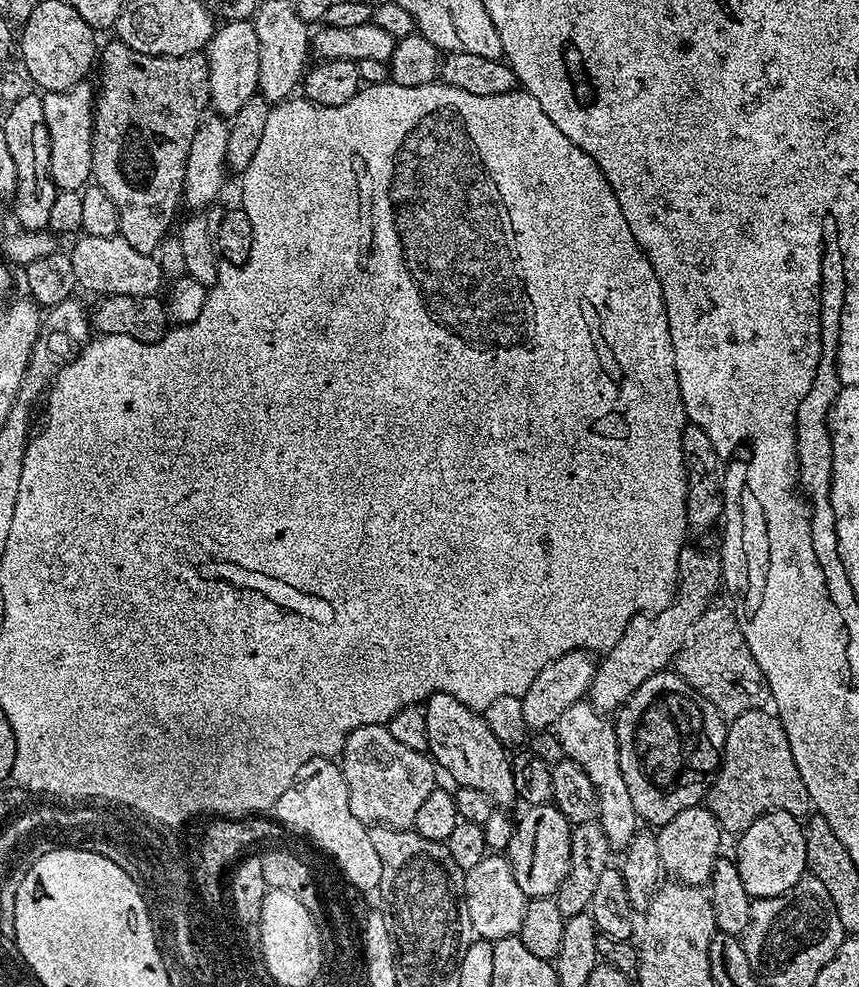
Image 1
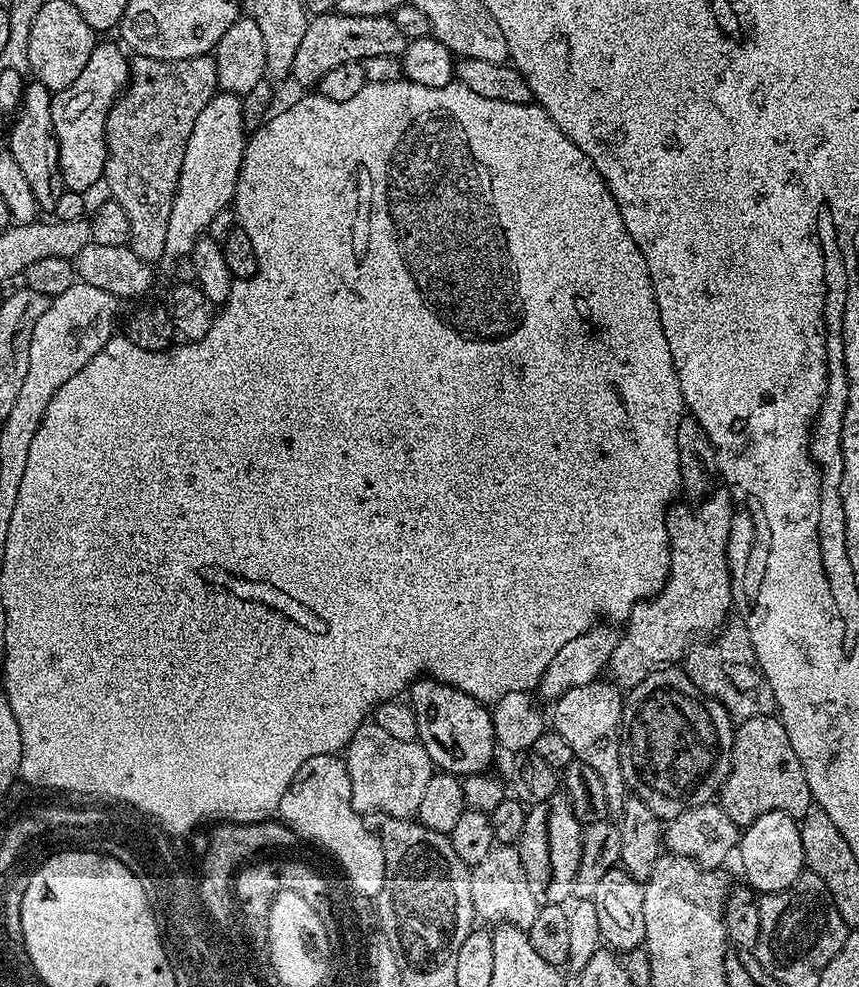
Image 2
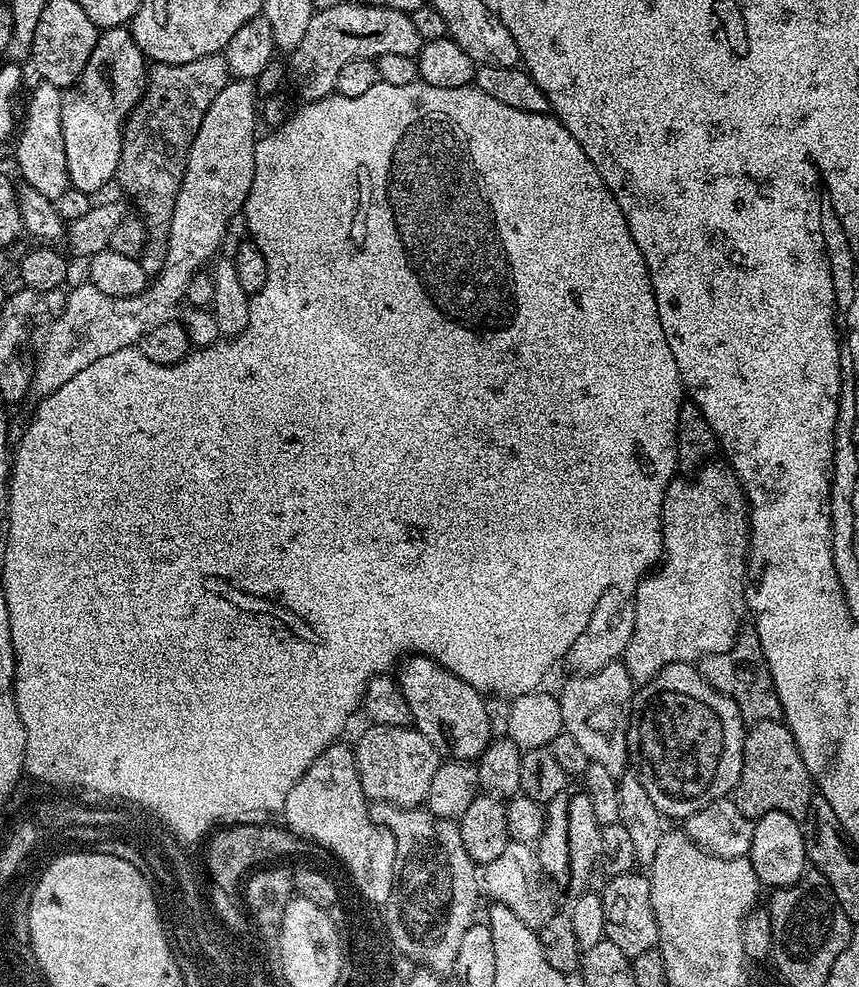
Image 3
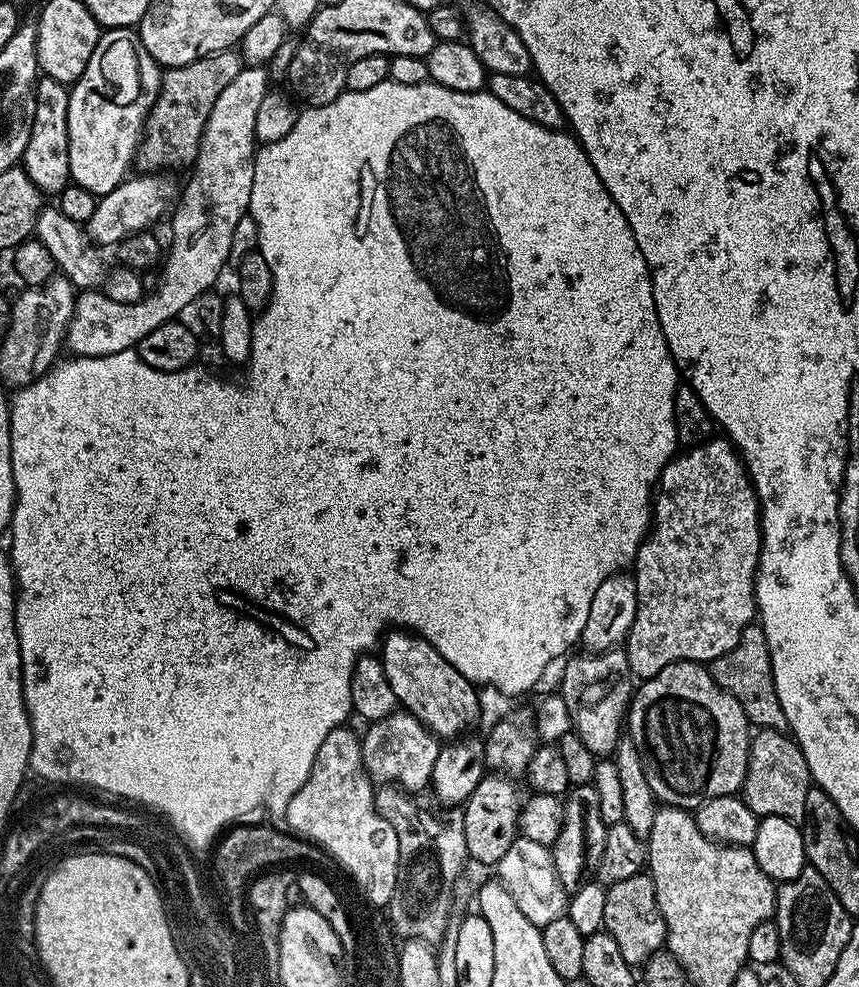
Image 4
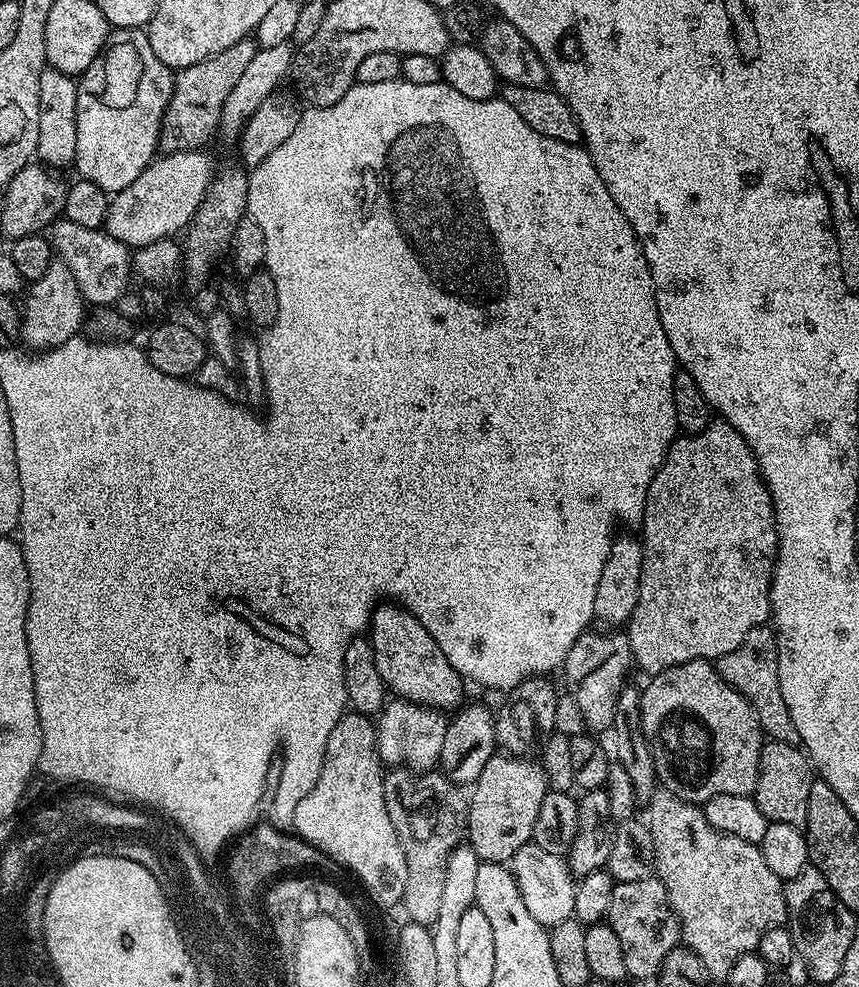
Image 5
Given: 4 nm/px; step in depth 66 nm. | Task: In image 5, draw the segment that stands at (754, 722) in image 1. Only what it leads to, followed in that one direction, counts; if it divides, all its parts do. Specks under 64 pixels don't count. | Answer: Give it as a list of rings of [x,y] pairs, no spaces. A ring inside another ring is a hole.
[[[768,740],[760,755],[760,773],[754,793],[758,810],[762,810],[762,814],[773,824],[789,824],[803,830],[813,779],[814,769],[797,745]]]

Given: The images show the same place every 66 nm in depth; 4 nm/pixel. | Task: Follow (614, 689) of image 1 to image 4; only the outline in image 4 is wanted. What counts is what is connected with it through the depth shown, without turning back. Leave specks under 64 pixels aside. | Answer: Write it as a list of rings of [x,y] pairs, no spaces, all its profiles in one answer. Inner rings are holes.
[[[713,438],[701,443],[691,445],[687,450],[681,451],[672,457],[672,461],[665,466],[660,475],[660,482],[654,489],[654,503],[652,505],[652,527],[644,541],[636,551],[634,561],[634,579],[636,593],[638,594],[638,610],[634,614],[634,626],[630,626],[626,651],[628,661],[632,667],[632,675],[636,678],[647,678],[658,674],[666,666],[679,660],[694,660],[697,662],[711,662],[722,654],[734,650],[742,638],[742,630],[757,619],[756,610],[756,567],[760,561],[760,499],[752,489],[752,478],[740,459],[739,452],[727,438]]]

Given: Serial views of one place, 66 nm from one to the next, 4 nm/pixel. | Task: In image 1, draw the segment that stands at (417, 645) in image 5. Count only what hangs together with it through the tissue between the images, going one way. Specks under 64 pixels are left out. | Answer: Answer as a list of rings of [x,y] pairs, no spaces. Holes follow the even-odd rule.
[[[441,692],[423,701],[422,711],[426,718],[426,738],[431,759],[443,771],[445,768],[457,780],[455,783],[459,787],[482,790],[496,806],[506,806],[502,804],[516,800],[509,753],[498,742],[498,738],[490,734],[490,726],[486,726],[481,713],[467,708],[458,702],[458,698],[450,698],[450,694]]]

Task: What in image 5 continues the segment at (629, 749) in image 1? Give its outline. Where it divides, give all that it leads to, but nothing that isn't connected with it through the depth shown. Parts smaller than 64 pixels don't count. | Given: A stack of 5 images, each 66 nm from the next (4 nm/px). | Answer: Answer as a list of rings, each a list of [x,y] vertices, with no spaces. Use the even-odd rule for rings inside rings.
[[[691,660],[690,662],[682,662],[678,666],[670,666],[666,670],[662,670],[658,675],[651,677],[647,681],[648,685],[643,685],[640,695],[640,725],[644,731],[644,737],[648,739],[650,746],[650,754],[654,758],[654,770],[659,787],[663,791],[674,794],[678,798],[682,798],[686,802],[697,806],[703,806],[707,800],[714,798],[718,794],[742,794],[743,796],[752,796],[756,791],[756,783],[758,782],[758,774],[760,773],[760,755],[766,743],[766,737],[760,726],[760,719],[757,718],[755,710],[750,706],[750,702],[746,702],[746,698],[742,698],[742,694],[738,694],[738,690],[734,690],[716,673],[715,663],[707,660]]]

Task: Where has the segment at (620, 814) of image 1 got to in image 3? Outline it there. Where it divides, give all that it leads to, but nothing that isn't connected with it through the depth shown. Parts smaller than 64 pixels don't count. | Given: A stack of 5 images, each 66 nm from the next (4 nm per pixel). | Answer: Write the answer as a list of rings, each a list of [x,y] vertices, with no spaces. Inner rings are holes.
[[[617,662],[602,666],[602,670],[569,677],[564,689],[558,692],[564,731],[578,742],[589,762],[602,766],[615,778],[623,776],[630,764],[627,726],[634,695],[634,682],[626,666]]]

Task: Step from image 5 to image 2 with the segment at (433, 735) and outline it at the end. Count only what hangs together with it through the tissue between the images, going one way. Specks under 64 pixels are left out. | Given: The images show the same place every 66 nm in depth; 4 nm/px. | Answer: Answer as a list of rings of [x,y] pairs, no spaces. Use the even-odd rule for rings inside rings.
[[[365,722],[352,735],[346,749],[346,763],[350,774],[350,798],[358,813],[381,812],[391,816],[415,817],[434,765],[430,754],[416,740],[402,742],[386,734],[375,722]]]

